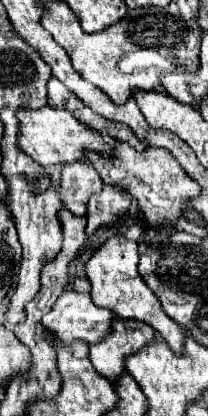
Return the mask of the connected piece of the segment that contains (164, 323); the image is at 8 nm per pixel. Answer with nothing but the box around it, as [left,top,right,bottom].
[85,236,187,354]

